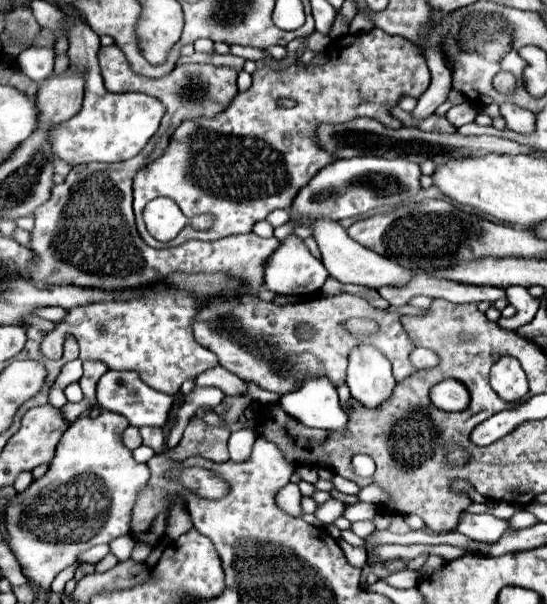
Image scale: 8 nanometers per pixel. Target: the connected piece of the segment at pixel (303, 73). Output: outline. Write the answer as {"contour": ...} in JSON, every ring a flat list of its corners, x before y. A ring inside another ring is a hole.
{"contour":[[372,29,358,35,344,35,344,39,334,41,334,49,328,51,330,59,326,65,292,65,284,71,272,71,268,67,258,67,252,75,252,87,244,93,238,93,232,105,220,113,220,117,202,119,200,121,184,121,180,129,172,135,170,147,166,149,164,157,152,161,134,177,134,213,136,213,136,227,140,237,156,249,166,245,176,247,190,239,198,241,218,241,228,235,250,233,252,225,266,219,268,213,274,209,288,209,298,195,298,191,308,185,308,181,326,165,334,163,338,157,328,153,316,139,316,127,322,123,346,123,356,117,372,117,390,129,400,129,402,123,390,115,392,105,398,103,402,95,422,95,430,85,430,71,426,67,426,59,422,53,402,37,388,35,380,29],[280,99,294,99,296,107,286,109,278,101],[156,197,172,197,186,217,210,213,214,215,214,225,208,231,196,231,194,227,186,225,180,235,170,243,156,241,142,221,142,209,148,201]]}

